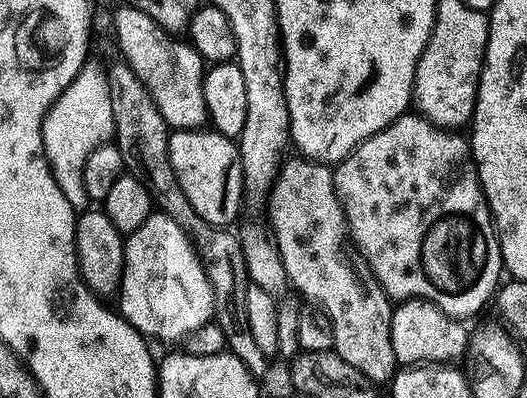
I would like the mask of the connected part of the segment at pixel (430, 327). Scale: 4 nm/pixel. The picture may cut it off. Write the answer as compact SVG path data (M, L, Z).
M411 297L394 308L391 315L391 347L395 351L398 366L449 365L457 363L469 351L470 330L464 329L458 318L447 315L438 305Z

